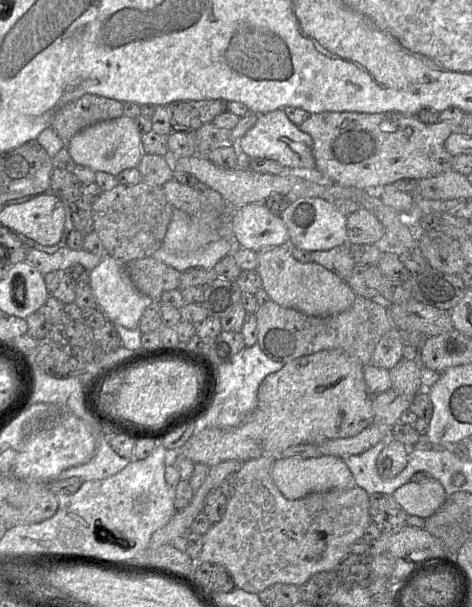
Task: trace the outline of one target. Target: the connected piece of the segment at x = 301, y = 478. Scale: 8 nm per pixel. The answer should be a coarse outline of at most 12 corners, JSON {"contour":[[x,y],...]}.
{"contour":[[279,458],[271,477],[289,500],[349,490],[343,458]]}

